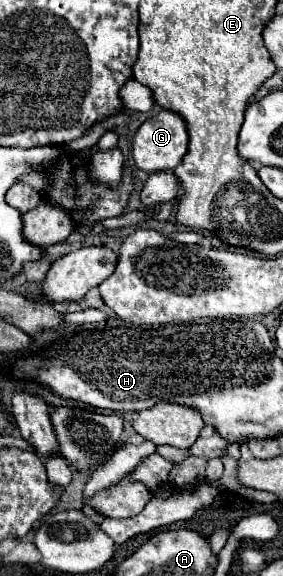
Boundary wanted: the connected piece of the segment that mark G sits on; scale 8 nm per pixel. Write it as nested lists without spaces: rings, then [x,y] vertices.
[[[161,110],[155,116],[151,116],[149,120],[145,120],[135,134],[135,140],[133,140],[135,166],[147,174],[173,170],[181,162],[181,158],[187,154],[187,142],[189,142],[189,136],[187,136],[183,118],[175,112]]]

